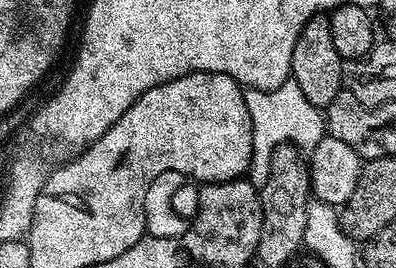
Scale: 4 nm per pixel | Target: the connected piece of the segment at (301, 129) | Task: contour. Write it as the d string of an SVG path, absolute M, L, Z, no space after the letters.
M292 82L281 84L278 88L251 88L245 93L248 114L252 122L252 146L254 153L250 155L250 168L265 173L270 167L270 155L278 146L293 144L302 150L313 150L324 135L324 116L319 108L312 106L304 94L300 94L300 86Z

